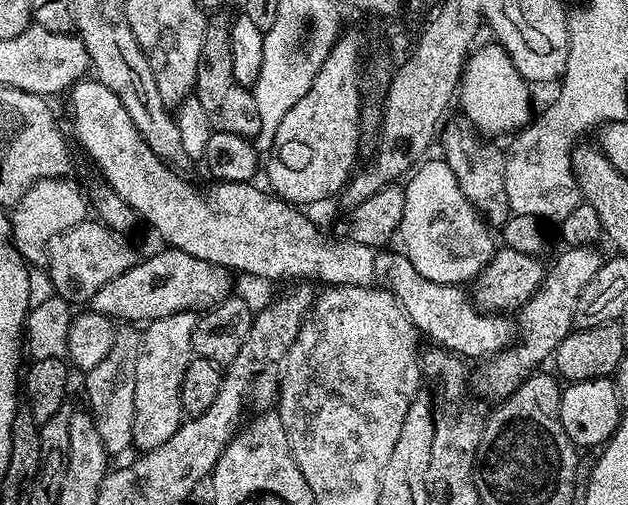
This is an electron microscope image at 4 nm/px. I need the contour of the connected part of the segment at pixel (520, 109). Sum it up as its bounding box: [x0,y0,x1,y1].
[456,46,531,135]

